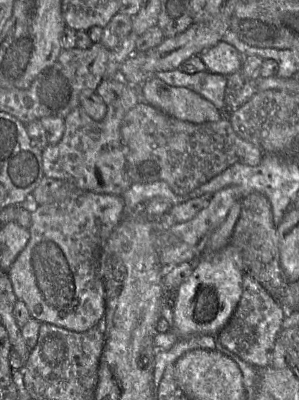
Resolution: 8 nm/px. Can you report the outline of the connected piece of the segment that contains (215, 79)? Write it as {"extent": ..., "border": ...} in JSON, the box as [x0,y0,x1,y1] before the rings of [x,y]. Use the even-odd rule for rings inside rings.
{"extent":[155,68,229,117],"border":[[[181,68],[156,72],[155,75],[171,86],[186,87],[194,90],[212,102],[217,109],[228,117],[229,114],[225,108],[227,76],[212,73],[208,70],[190,74]]]}

